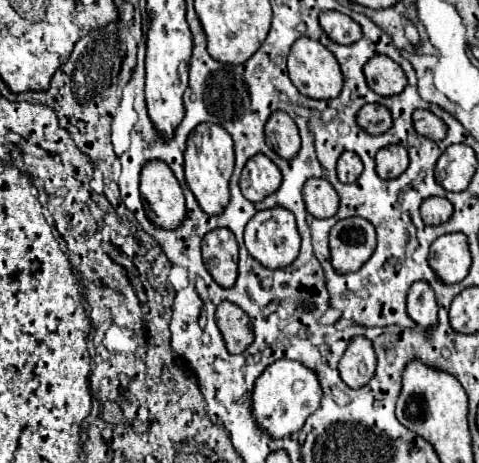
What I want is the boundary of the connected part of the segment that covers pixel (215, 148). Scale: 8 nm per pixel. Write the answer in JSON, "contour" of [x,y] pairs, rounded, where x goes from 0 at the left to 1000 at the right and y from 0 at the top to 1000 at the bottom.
{"contour":[[[420,266],[390,300],[386,322],[386,387],[395,408],[403,413],[411,438],[432,464],[461,464],[478,438],[478,382],[491,361],[486,305],[478,287],[441,266]]]}

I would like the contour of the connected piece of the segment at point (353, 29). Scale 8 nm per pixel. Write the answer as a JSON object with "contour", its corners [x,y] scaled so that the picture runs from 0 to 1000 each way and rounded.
{"contour":[[[678,24],[666,37],[670,63],[683,71],[683,80],[691,89],[699,89],[704,97],[733,97],[741,89],[749,89],[754,80],[754,58],[724,32],[708,28],[708,24]]]}

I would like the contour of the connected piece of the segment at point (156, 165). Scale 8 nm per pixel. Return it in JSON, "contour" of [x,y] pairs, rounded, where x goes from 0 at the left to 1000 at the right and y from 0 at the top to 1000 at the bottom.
{"contour":[[[315,348],[299,361],[294,369],[294,425],[299,425],[299,438],[307,451],[319,451],[324,464],[328,464],[328,486],[344,499],[361,499],[370,495],[386,464],[390,464],[390,451],[386,451],[386,425],[382,425],[382,413],[374,404],[374,391],[365,387],[365,378],[357,374],[357,365],[336,352],[336,348]]]}

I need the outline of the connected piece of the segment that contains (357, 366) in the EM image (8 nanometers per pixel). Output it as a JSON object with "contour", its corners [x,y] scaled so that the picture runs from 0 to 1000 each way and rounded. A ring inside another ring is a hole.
{"contour":[[[741,728],[708,780],[708,810],[733,840],[754,840],[779,819],[783,784],[787,775],[775,741],[762,728]]]}

